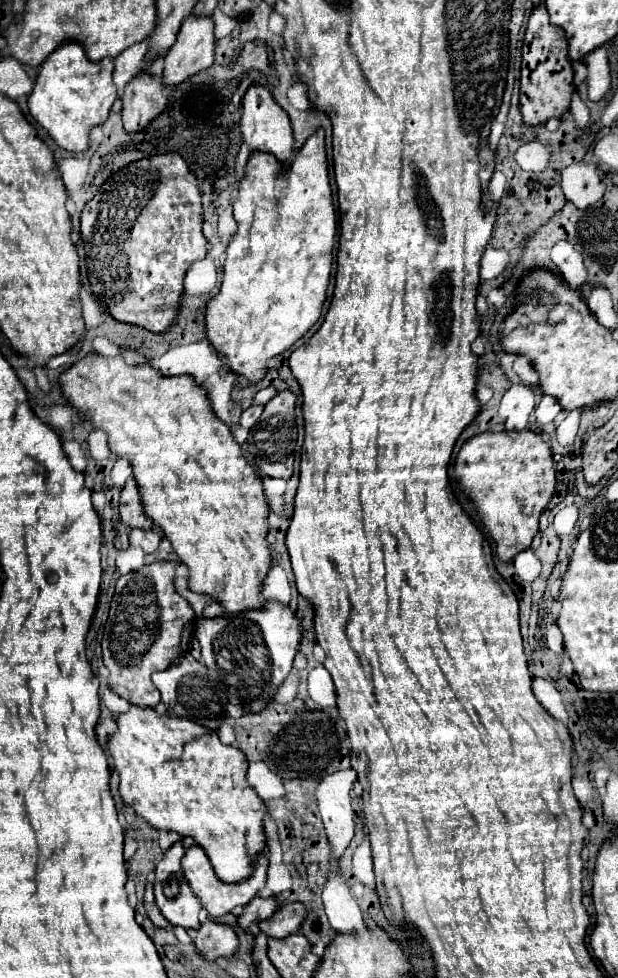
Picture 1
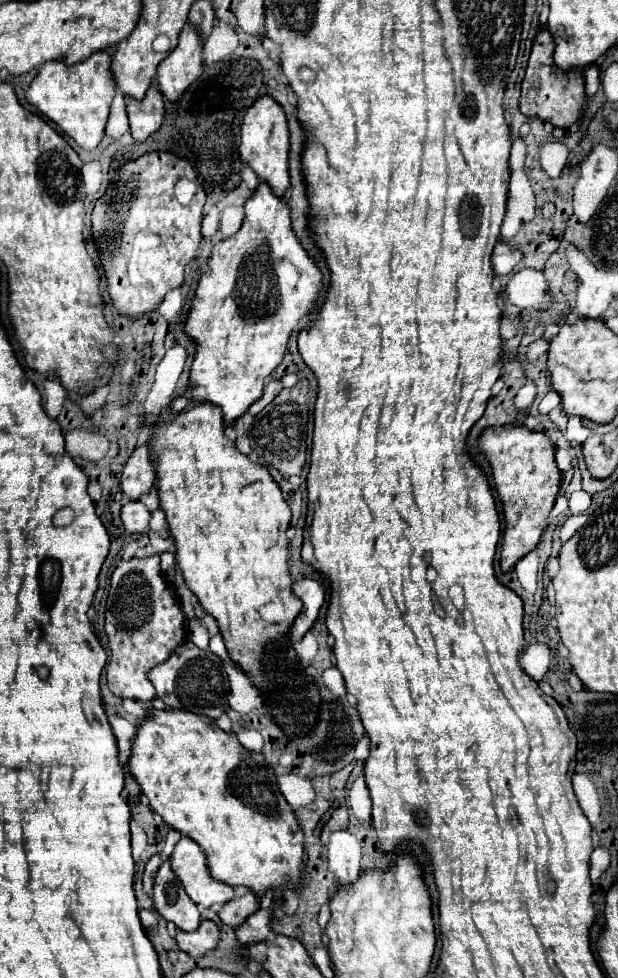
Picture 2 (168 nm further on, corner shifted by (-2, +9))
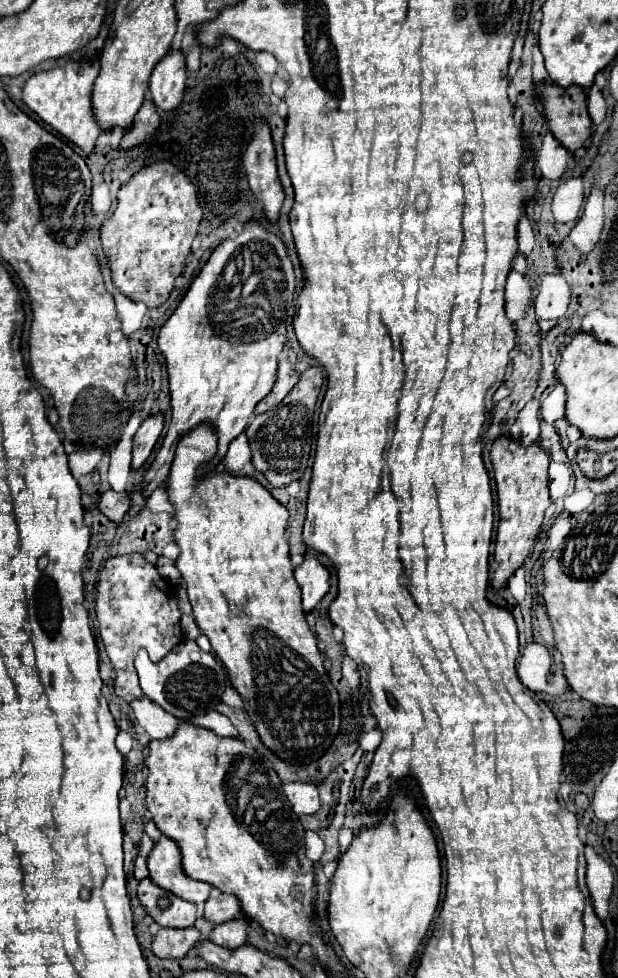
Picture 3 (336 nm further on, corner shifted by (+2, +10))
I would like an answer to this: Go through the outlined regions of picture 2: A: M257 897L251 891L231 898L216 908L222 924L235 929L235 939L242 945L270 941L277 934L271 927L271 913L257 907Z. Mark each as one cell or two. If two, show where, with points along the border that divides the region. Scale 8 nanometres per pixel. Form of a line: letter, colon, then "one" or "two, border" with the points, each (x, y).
A: two, border (258, 908), (246, 919), (235, 929)

